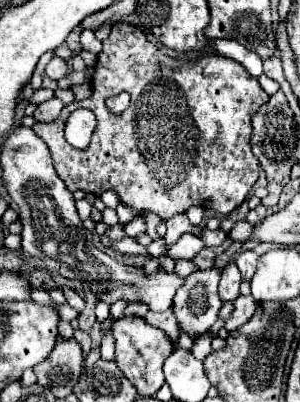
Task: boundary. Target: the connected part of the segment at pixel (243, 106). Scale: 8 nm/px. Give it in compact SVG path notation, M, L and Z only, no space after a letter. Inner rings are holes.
M116 21L116 23L112 25L110 37L108 37L106 41L102 41L102 51L98 53L98 59L96 59L96 65L94 65L92 85L94 85L92 95L90 95L88 99L84 99L84 101L74 101L74 103L66 105L66 107L62 109L58 121L54 121L54 123L36 123L36 125L32 127L34 133L48 145L48 149L50 149L50 153L52 153L52 159L54 159L56 173L60 175L60 179L66 183L66 187L68 187L70 191L82 189L82 191L92 191L94 195L100 195L100 193L104 193L104 191L108 191L108 189L114 189L114 191L118 193L120 201L126 203L126 205L130 205L130 207L134 207L138 213L152 211L152 213L158 213L158 215L166 221L166 219L170 219L170 217L174 217L174 215L178 215L178 213L188 211L192 205L204 205L204 201L212 201L212 203L214 203L214 211L218 211L218 213L222 213L222 215L228 215L228 213L232 213L232 211L246 199L246 195L250 193L252 185L258 181L258 177L260 177L260 165L258 165L258 159L254 157L254 153L250 151L250 133L252 133L250 119L252 119L252 115L260 109L260 105L264 105L264 103L268 101L268 95L266 95L266 91L260 87L258 79L252 77L238 61L228 59L228 57L222 57L222 55L214 55L214 53L204 55L204 57L200 57L200 59L196 59L196 61L180 61L180 59L174 59L174 57L170 57L170 55L164 55L152 41L148 41L146 33L144 33L140 27L136 27L136 25L128 23L128 21ZM122 91L130 93L132 99L130 99L130 107L124 111L124 115L116 117L116 115L112 115L112 113L108 111L108 107L104 105L104 99L108 99L108 97L112 97L112 95L118 95L118 93L122 93ZM80 107L94 111L96 121L98 121L98 125L96 125L96 129L94 129L94 133L92 133L92 141L90 141L90 145L88 145L84 151L72 147L72 145L64 139L64 123L66 123L68 115L70 115L72 111L80 109Z

